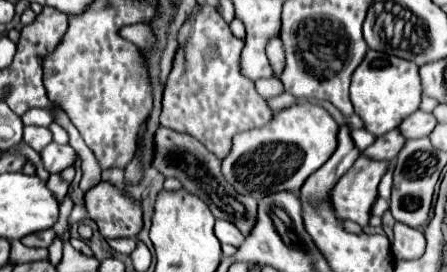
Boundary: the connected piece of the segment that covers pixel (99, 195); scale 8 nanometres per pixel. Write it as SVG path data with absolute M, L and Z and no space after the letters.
M99 182L95 186L95 190L91 188L87 194L85 194L85 204L87 204L87 212L89 212L89 218L97 224L99 228L99 234L105 238L105 240L111 240L111 238L135 238L139 234L139 230L143 228L143 212L141 212L141 206L137 200L133 200L127 192L119 190L115 184L111 182Z

